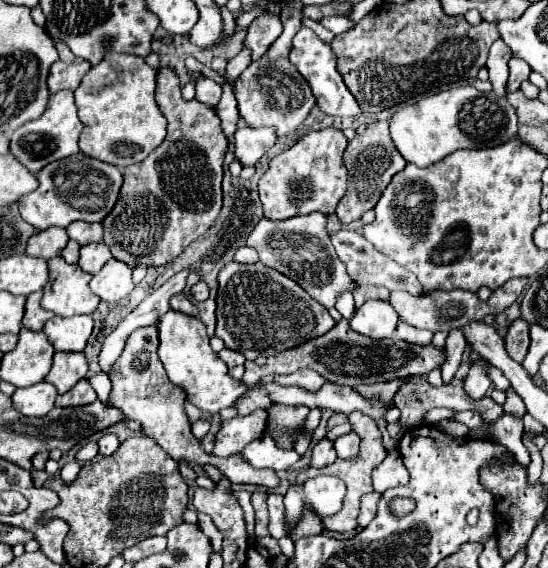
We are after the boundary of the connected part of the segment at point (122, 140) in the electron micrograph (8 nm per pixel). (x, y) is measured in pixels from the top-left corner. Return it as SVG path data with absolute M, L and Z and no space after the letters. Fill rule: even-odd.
M105 50L103 60L91 66L75 90L79 118L85 126L79 138L83 154L125 168L145 160L165 140L167 120L155 102L155 76L157 72L143 58Z

